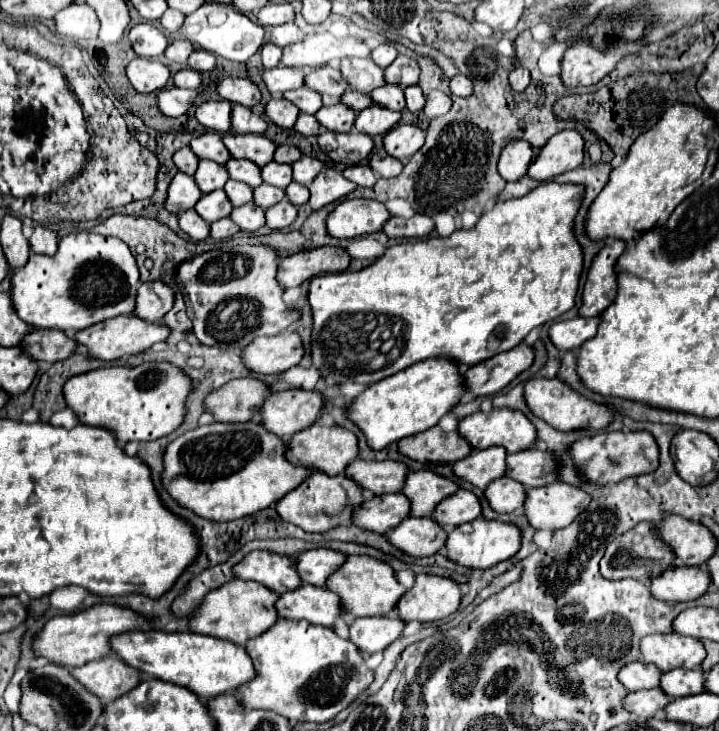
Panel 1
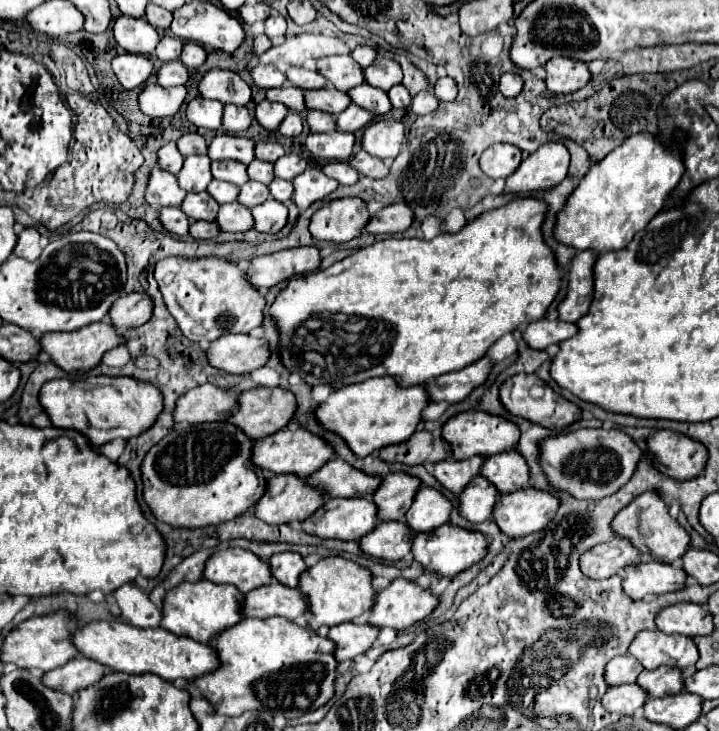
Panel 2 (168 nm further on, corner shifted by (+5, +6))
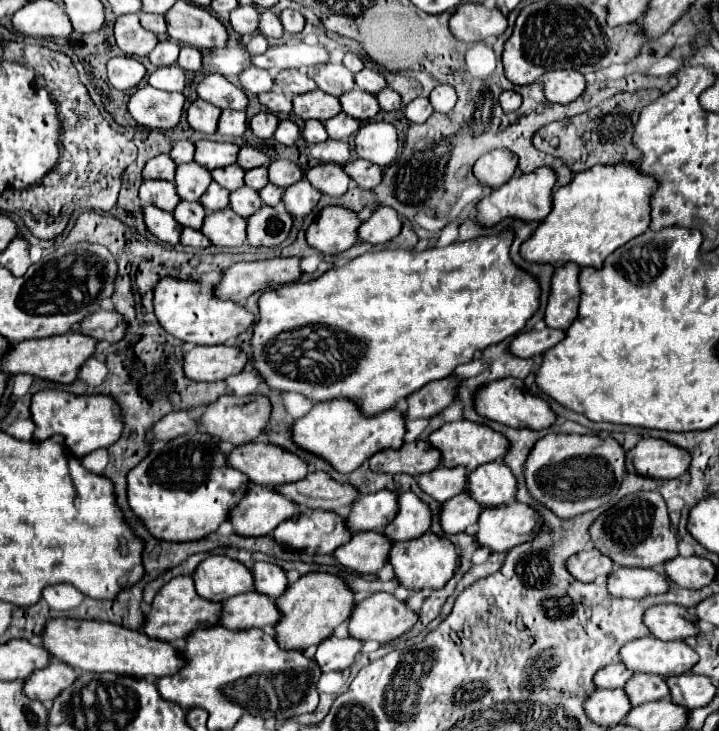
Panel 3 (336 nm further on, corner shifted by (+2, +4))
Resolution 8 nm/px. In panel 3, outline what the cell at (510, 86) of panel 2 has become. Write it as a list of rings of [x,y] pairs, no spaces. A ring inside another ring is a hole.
[[[503,92],[499,98],[499,104],[505,112],[513,112],[521,106],[521,96],[517,92]]]

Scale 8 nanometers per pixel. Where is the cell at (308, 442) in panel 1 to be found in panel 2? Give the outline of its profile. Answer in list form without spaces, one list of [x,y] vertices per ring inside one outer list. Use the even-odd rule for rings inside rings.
[[[298,426],[298,428],[278,430],[276,434],[270,434],[260,442],[256,442],[252,452],[252,462],[262,470],[268,470],[274,474],[296,474],[300,478],[306,478],[306,476],[312,476],[316,470],[320,470],[320,466],[324,466],[332,456],[334,456],[334,448],[328,440]]]

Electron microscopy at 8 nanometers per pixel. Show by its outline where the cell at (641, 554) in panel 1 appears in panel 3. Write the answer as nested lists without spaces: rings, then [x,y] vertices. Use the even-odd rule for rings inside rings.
[[[597,548],[577,552],[567,560],[567,572],[579,582],[593,582],[599,576],[607,576],[607,572],[611,570],[611,560],[607,560],[607,556],[603,556]]]

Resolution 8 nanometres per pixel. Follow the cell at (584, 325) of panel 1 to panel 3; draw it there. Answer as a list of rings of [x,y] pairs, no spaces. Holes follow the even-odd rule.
[[[551,328],[521,332],[511,340],[509,352],[517,358],[533,358],[537,354],[543,354],[547,348],[553,348],[559,340],[563,340],[563,336],[565,336],[563,330]]]

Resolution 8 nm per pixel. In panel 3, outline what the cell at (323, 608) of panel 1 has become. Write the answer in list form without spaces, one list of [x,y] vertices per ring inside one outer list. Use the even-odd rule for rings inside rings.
[[[243,592],[221,602],[219,626],[227,630],[271,630],[271,624],[275,624],[275,620],[279,620],[275,602],[267,596],[259,596],[257,592]]]

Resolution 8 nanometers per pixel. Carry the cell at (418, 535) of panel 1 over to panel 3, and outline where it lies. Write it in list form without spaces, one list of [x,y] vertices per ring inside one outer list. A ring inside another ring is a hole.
[[[355,532],[349,542],[333,552],[337,564],[357,574],[375,574],[387,564],[387,540],[377,532]]]

